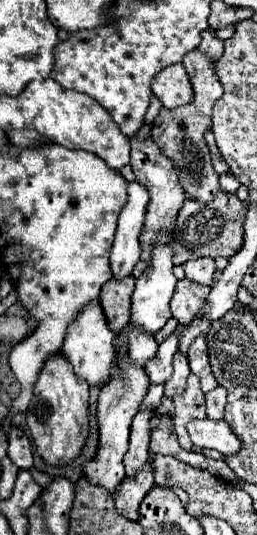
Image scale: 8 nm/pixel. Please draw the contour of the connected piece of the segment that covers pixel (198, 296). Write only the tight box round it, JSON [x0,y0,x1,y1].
[170,279,210,323]

